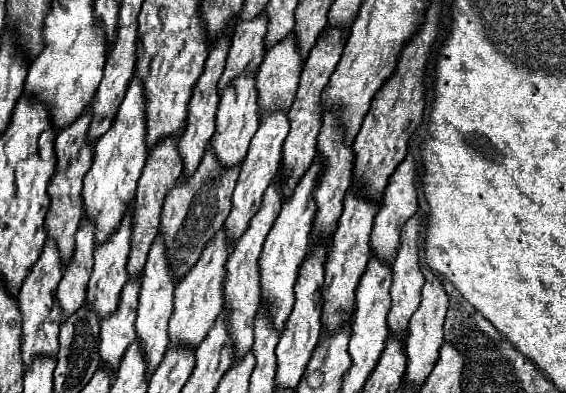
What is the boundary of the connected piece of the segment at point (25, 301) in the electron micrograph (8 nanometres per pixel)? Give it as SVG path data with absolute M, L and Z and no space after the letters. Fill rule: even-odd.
M50 237L46 241L46 249L42 249L42 257L30 269L30 277L22 283L18 293L18 303L22 309L22 359L24 369L28 369L30 361L36 355L56 355L58 353L58 329L62 321L62 309L58 309L58 301L54 301L54 293L58 289L58 281L62 279L62 257L58 253L56 241Z

